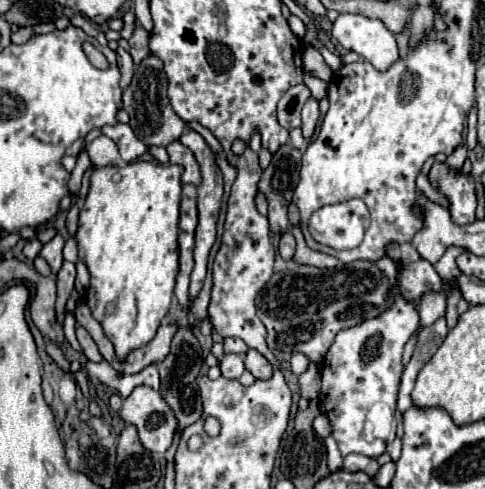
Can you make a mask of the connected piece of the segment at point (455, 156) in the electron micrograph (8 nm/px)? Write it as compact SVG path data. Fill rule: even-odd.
M461 144L461 146L447 158L447 164L449 164L451 172L457 172L457 170L461 168L461 164L465 162L465 158L467 158L467 146Z

